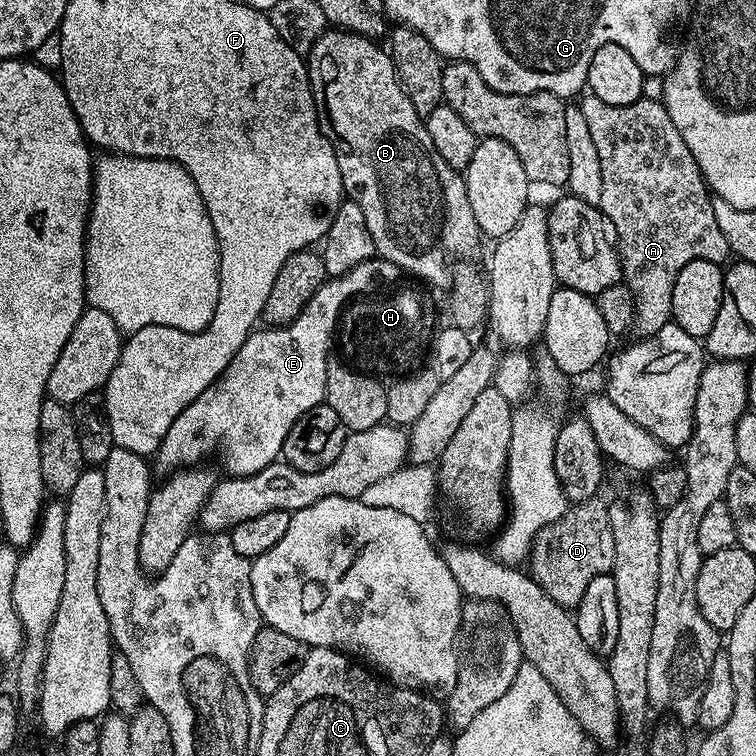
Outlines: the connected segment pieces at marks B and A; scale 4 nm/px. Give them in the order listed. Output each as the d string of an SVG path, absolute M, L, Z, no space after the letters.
M326 30L314 42L314 46L306 54L306 63L308 65L308 80L314 86L314 95L316 97L316 111L320 118L320 128L328 141L332 144L334 154L338 158L338 170L342 174L342 186L344 187L345 197L358 206L362 206L362 215L366 217L366 226L370 229L370 238L374 238L374 246L377 253L383 259L394 262L399 268L411 274L413 277L420 278L424 276L440 276L444 272L444 263L451 256L454 258L468 258L471 252L479 246L482 241L482 233L478 222L474 222L474 210L470 210L470 198L466 194L464 177L455 168L451 168L442 154L434 150L434 142L430 142L427 123L414 110L410 98L402 90L400 80L396 77L394 62L387 51L379 48L375 39L359 36L356 32L346 32L343 30Z
M588 94L579 101L578 107L582 110L582 118L586 118L586 127L590 130L590 138L594 138L594 146L598 146L598 162L602 162L602 198L598 207L604 213L604 219L614 233L614 243L620 253L620 270L623 283L627 284L632 296L636 299L634 332L637 332L635 335L640 338L653 336L655 332L662 330L662 326L666 326L672 320L674 282L678 278L682 266L686 266L686 262L691 260L724 262L724 259L729 259L730 253L726 237L722 234L722 230L718 230L718 218L714 218L714 206L712 205L714 196L704 180L704 175L700 172L694 154L690 154L690 146L686 146L678 126L674 126L670 114L664 109L661 101L641 98L630 106L610 106L610 102L602 102L602 98Z

